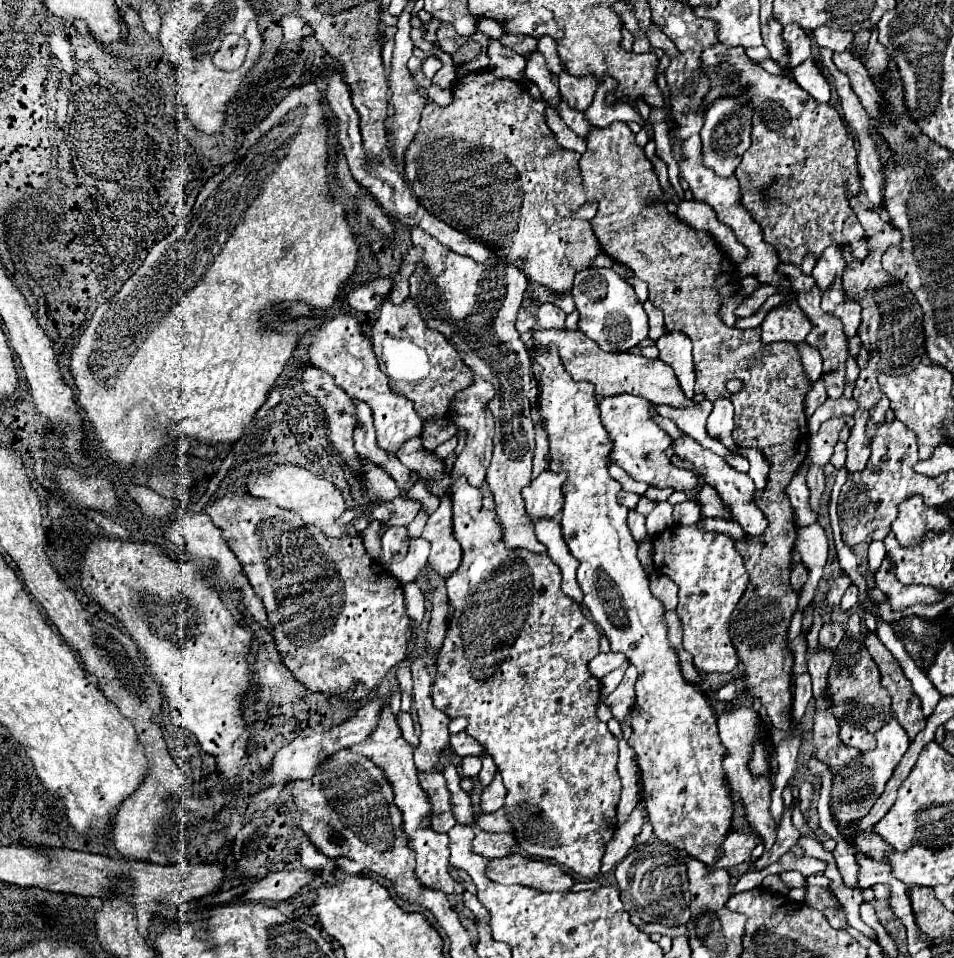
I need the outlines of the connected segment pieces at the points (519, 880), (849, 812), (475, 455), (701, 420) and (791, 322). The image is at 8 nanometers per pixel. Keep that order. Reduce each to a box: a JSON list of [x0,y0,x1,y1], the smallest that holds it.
[[487,855,575,891],[831,717,909,827],[451,379,495,489],[655,401,729,457],[761,299,811,343]]

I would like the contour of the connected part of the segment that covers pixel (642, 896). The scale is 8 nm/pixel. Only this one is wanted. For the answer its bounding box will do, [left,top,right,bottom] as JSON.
[615,837,691,923]

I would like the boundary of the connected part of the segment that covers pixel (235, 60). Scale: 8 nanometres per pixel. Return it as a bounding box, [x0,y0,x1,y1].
[213,35,247,69]

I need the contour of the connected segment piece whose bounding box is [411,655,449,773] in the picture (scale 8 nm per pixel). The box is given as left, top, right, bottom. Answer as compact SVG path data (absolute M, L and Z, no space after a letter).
M421 655L413 657L411 673L415 683L413 703L421 725L419 745L415 747L415 765L419 773L431 773L437 769L441 751L449 743L449 731L447 731L449 717L443 711L435 709L431 701L431 677Z

